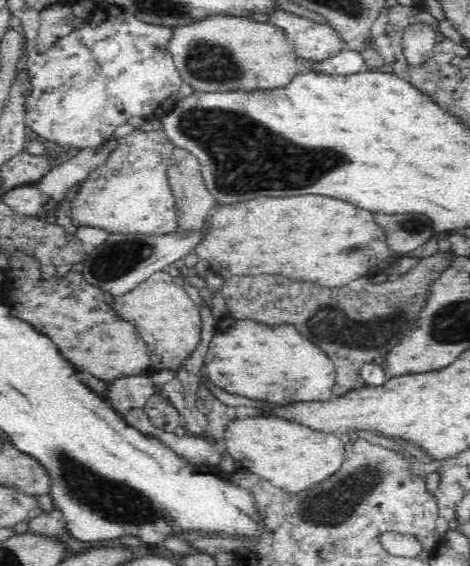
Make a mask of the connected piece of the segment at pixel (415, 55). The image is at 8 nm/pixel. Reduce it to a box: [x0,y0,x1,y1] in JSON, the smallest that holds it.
[402,23,436,63]

